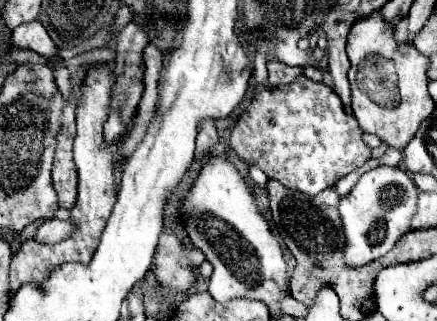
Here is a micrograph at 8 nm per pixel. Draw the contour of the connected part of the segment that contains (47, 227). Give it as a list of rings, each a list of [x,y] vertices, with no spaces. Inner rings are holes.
[[[52,218],[48,222],[44,222],[38,232],[36,232],[36,242],[42,242],[42,244],[56,244],[56,242],[62,242],[66,240],[68,236],[72,236],[74,232],[74,222],[72,220],[58,220],[58,218]]]

